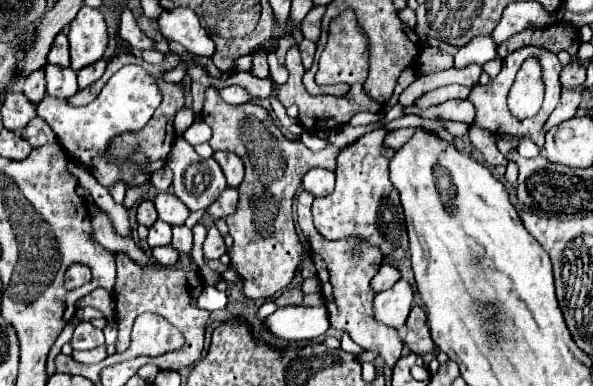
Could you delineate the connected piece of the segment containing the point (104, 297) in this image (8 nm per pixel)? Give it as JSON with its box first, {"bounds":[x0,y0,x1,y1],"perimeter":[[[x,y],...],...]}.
{"bounds":[78,289,114,319],"perimeter":[[[94,289],[92,293],[88,293],[86,297],[82,297],[82,299],[78,301],[78,307],[80,307],[80,309],[84,309],[84,307],[88,307],[88,305],[100,309],[100,311],[106,315],[106,319],[110,319],[110,315],[114,315],[114,297],[112,297],[112,293],[106,291],[106,289]]]}

